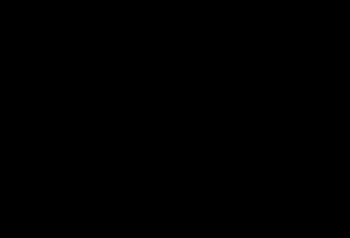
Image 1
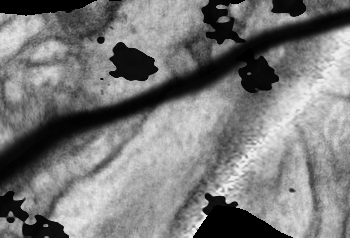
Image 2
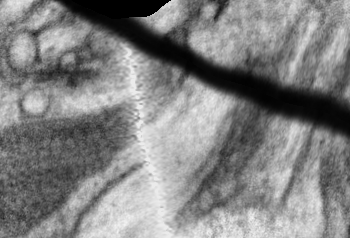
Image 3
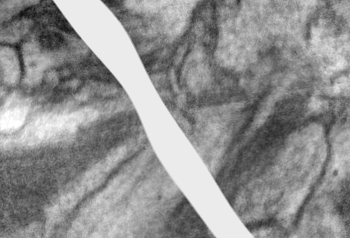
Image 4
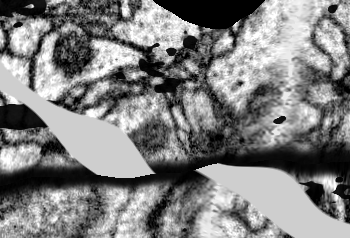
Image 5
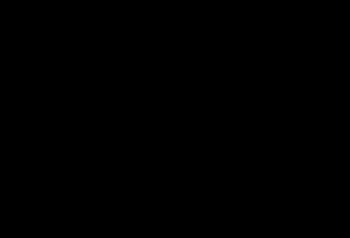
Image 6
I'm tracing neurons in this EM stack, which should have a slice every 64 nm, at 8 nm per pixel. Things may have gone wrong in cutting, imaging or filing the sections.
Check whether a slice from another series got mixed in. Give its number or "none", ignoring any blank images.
none

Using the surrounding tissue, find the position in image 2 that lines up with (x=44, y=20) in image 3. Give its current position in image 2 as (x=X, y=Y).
(x=39, y=55)

